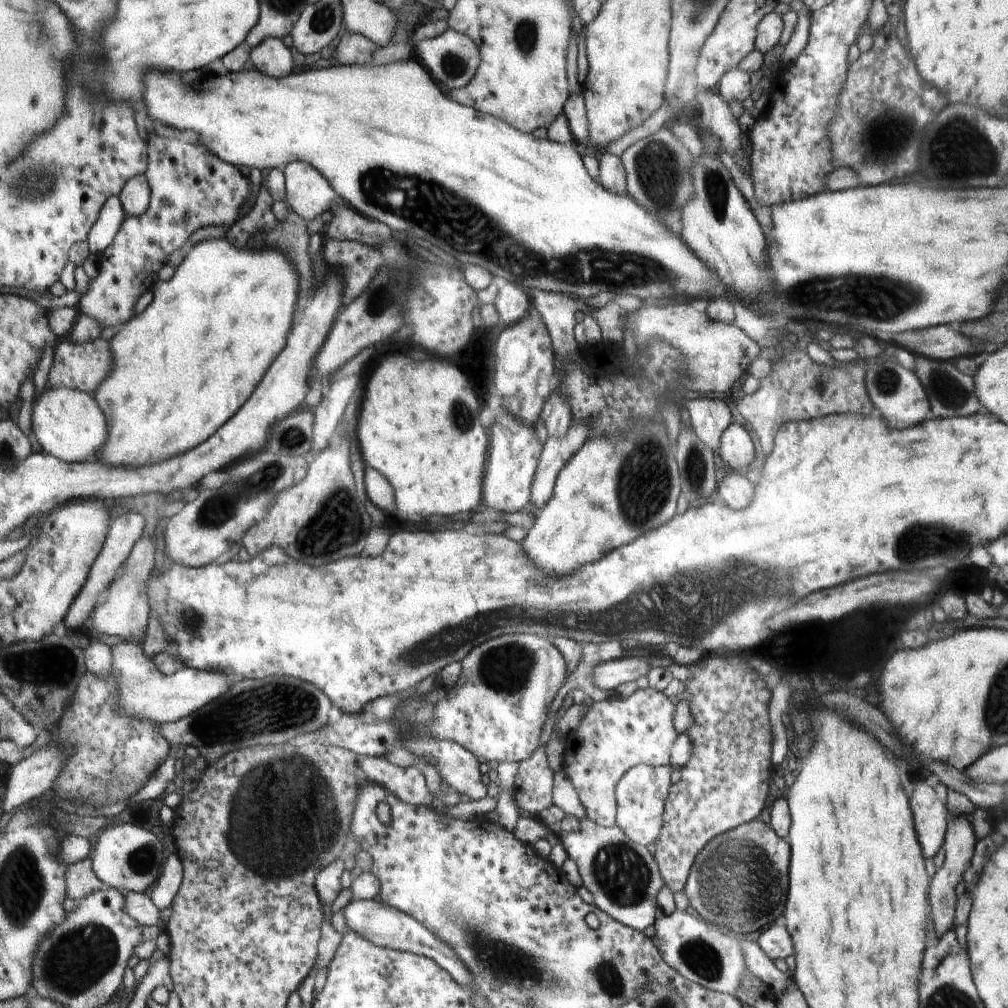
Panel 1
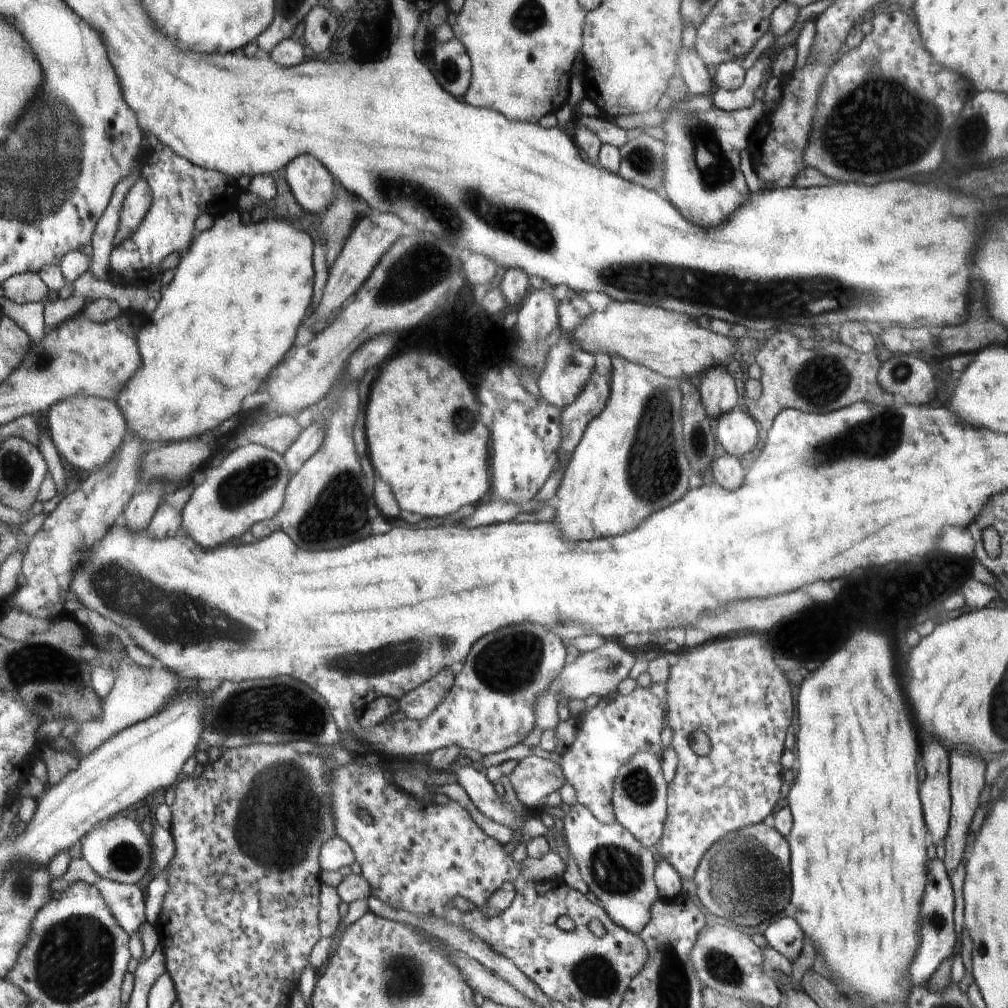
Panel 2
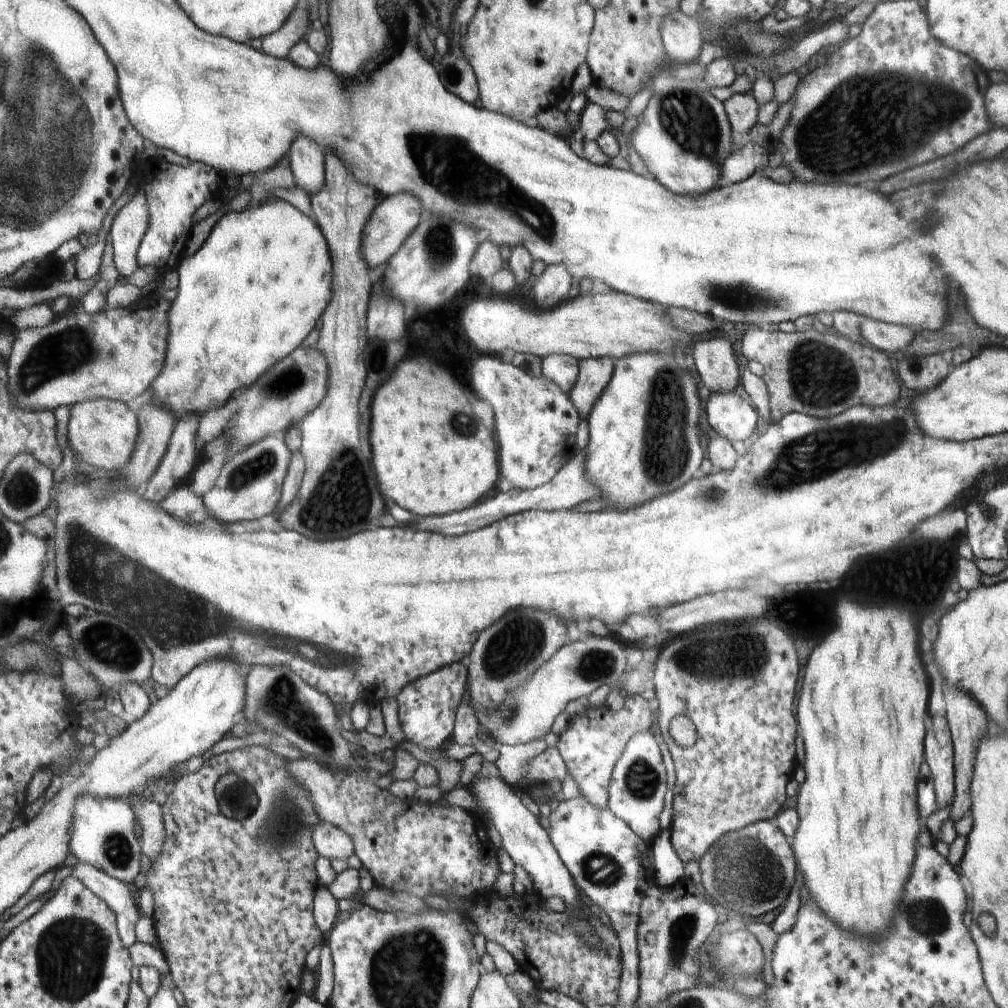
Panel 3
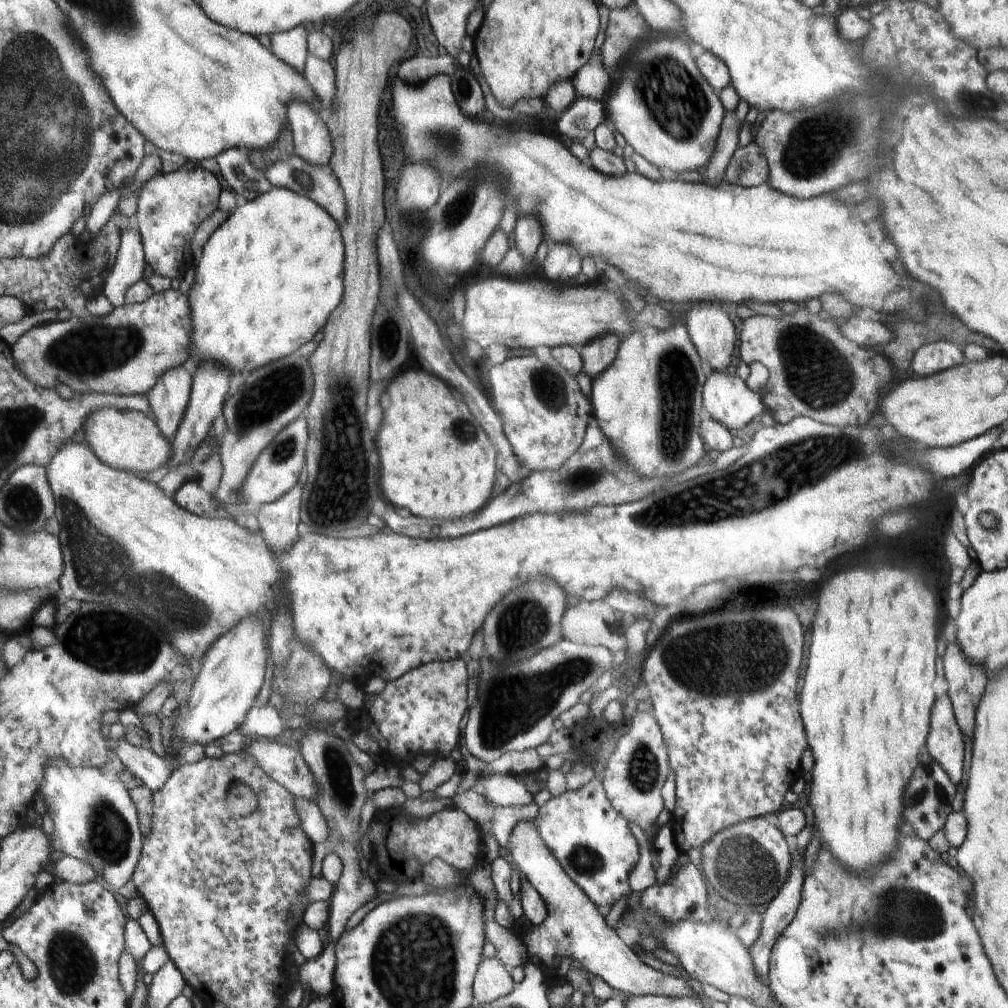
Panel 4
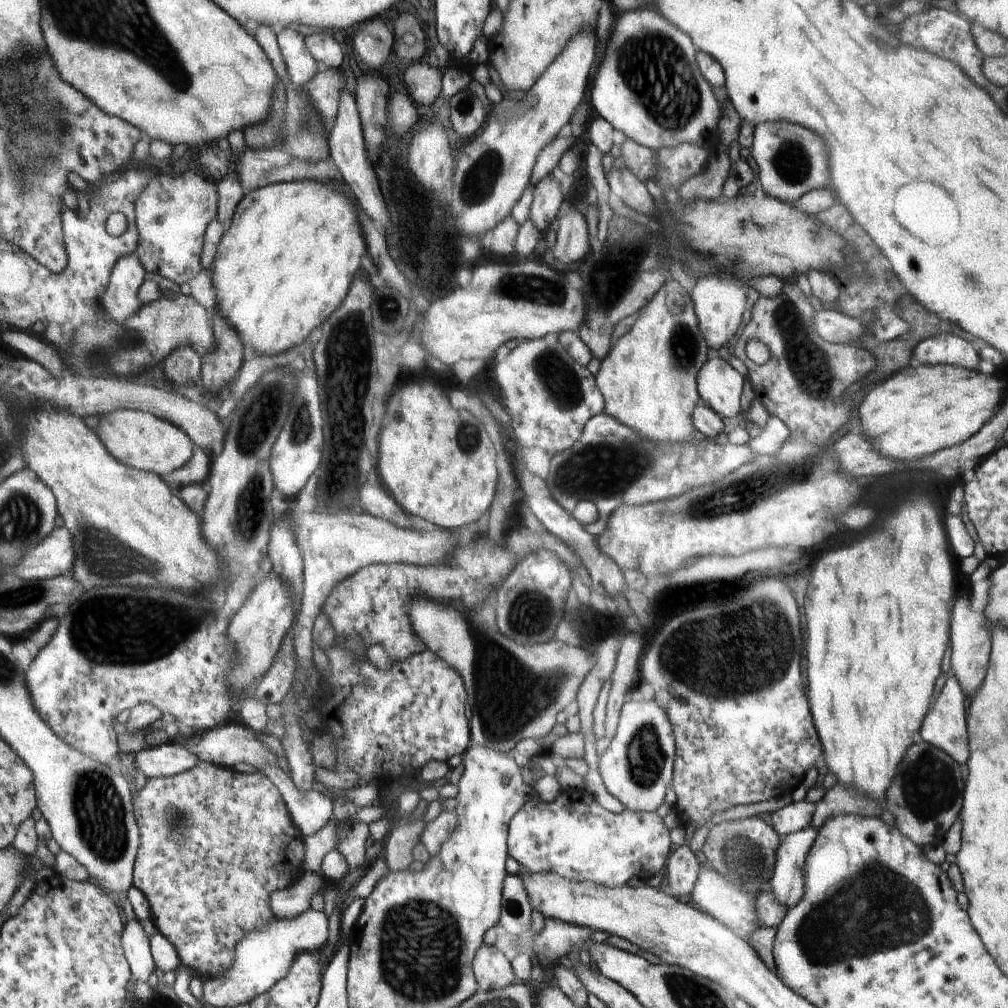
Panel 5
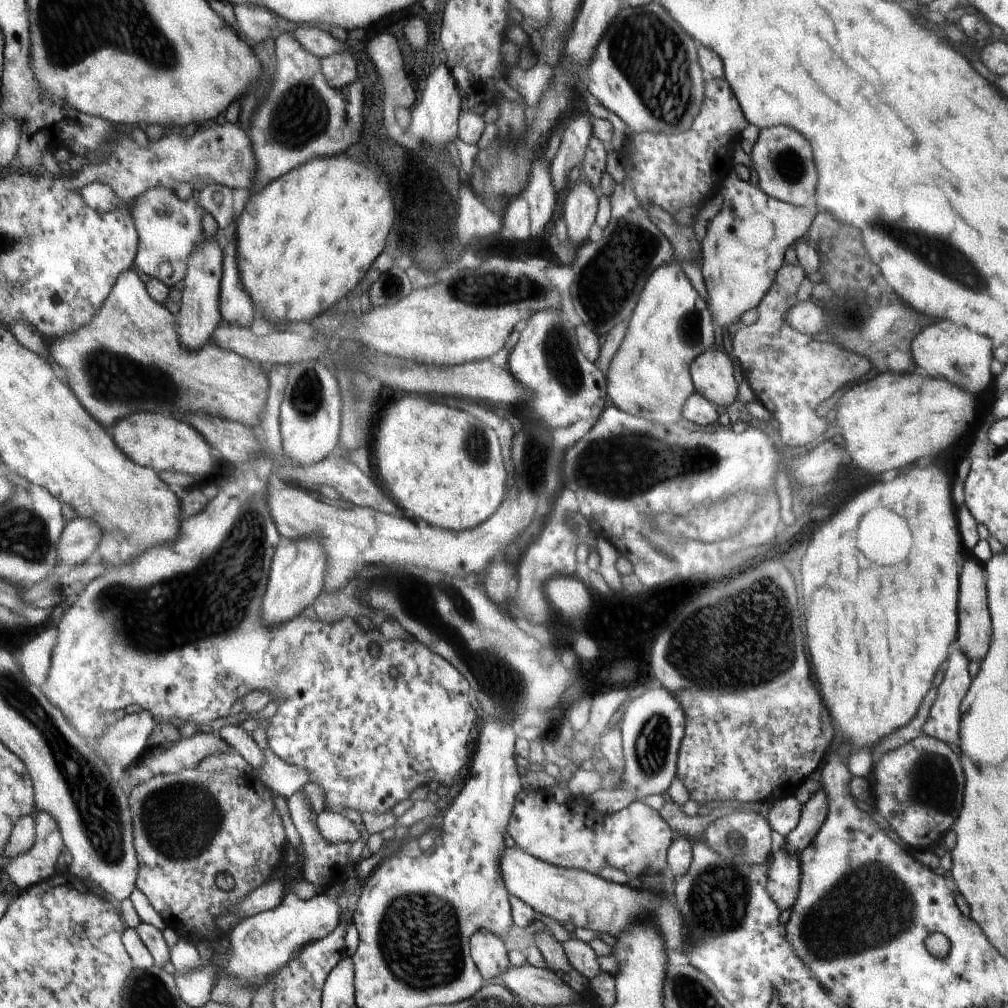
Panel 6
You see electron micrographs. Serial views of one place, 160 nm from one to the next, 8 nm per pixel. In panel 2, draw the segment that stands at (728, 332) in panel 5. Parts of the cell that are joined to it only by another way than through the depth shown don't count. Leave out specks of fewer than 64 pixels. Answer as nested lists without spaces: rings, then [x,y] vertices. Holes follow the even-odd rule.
[[[722,367],[711,368],[704,375],[696,380],[701,405],[706,416],[712,423],[718,417],[736,409],[738,402],[738,392],[734,386],[734,380],[726,374]]]

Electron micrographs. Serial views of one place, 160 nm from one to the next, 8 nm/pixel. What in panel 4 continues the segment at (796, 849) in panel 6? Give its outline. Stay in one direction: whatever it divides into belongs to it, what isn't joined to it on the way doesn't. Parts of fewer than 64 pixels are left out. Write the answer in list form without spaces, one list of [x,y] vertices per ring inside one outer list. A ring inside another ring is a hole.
[[[788,837],[788,844],[791,845],[791,851],[793,854],[793,869],[792,872],[789,872],[789,877],[786,883],[783,884],[783,887],[780,889],[778,895],[775,896],[769,902],[768,909],[761,916],[762,918],[762,928],[759,934],[759,939],[751,946],[750,956],[752,956],[752,962],[758,974],[763,978],[764,983],[768,983],[767,979],[769,971],[769,960],[770,955],[776,940],[784,932],[784,929],[792,922],[796,911],[798,910],[800,901],[801,901],[801,890],[803,887],[803,882],[805,878],[804,874],[804,853],[798,854],[795,848],[796,838]]]

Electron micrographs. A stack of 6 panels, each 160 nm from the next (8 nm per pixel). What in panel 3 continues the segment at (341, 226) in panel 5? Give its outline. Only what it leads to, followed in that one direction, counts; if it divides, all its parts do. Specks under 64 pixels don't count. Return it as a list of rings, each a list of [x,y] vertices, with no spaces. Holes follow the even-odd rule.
[[[272,197],[263,200],[260,204],[252,205],[248,210],[225,212],[214,225],[201,248],[192,256],[185,257],[178,266],[179,297],[173,302],[174,308],[171,310],[171,336],[170,344],[167,348],[166,367],[163,368],[162,375],[152,386],[155,400],[159,401],[167,409],[174,411],[179,420],[180,417],[186,415],[200,417],[211,409],[211,405],[218,405],[219,407],[230,405],[242,389],[250,387],[251,384],[262,378],[276,363],[286,358],[304,342],[304,338],[314,328],[318,316],[323,314],[331,300],[333,294],[332,270],[334,270],[334,264],[332,264],[328,240],[326,240],[322,230],[316,224],[316,220],[312,220],[294,205]]]

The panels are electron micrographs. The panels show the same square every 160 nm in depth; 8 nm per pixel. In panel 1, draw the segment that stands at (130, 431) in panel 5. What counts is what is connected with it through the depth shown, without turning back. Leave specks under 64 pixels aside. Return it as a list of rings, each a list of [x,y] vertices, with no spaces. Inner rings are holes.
[[[48,385],[33,406],[32,431],[42,450],[70,464],[97,458],[110,439],[110,421],[95,395]]]

